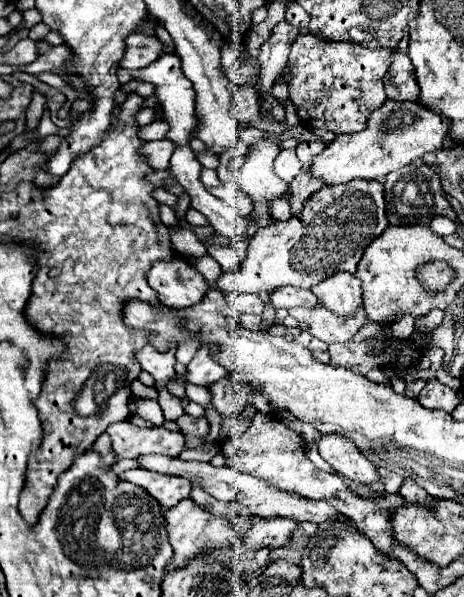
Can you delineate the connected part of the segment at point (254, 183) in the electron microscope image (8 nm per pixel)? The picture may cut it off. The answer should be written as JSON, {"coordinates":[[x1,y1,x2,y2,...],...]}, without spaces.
{"coordinates":[[263,138,263,140,257,140,249,146,249,152,247,152,247,158,245,158,245,164,239,168,237,172,237,184,241,186,241,190,251,198,253,202,253,210,249,214,249,222,263,228,263,226,269,226,273,224,273,216,271,216,271,202,277,200,277,198,283,198,289,190,289,184,279,178,275,172,273,172,273,162,277,158,277,154,281,152,281,140,277,138]]}

